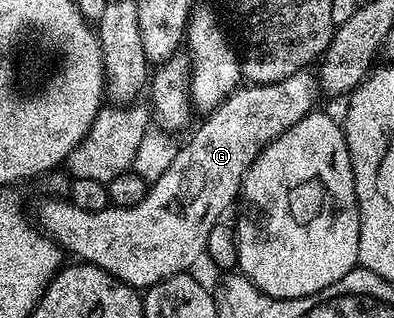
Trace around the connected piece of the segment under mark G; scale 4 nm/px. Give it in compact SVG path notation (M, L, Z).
M311 71L295 72L288 78L273 84L248 84L231 92L213 112L207 113L200 129L177 151L170 170L162 178L151 181L146 198L133 208L113 208L91 212L78 210L67 199L44 200L35 219L45 236L60 245L65 253L73 252L77 261L93 264L103 272L109 272L116 280L137 290L147 290L158 282L179 272L188 272L196 259L205 255L210 230L221 223L224 211L237 203L246 170L254 158L274 138L278 138L294 122L298 122L317 107L318 80Z

